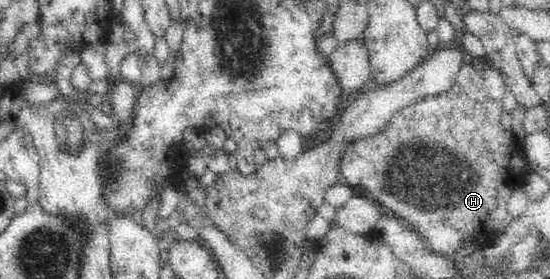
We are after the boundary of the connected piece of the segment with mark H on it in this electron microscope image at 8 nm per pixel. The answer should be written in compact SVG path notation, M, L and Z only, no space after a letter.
M464 61L455 77L455 84L450 90L420 98L412 105L399 109L380 133L377 133L374 137L364 137L364 139L352 141L349 149L346 149L346 153L344 153L344 157L342 157L340 163L342 183L351 188L354 187L354 185L362 185L362 187L366 189L365 191L368 193L368 197L374 197L382 207L386 207L390 213L394 213L396 218L406 219L406 221L412 225L412 231L416 231L419 237L424 240L426 248L428 248L432 254L444 258L452 256L456 249L458 249L458 245L465 239L468 239L468 237L481 237L482 240L486 241L488 239L486 229L505 229L506 232L506 228L510 224L510 216L508 216L508 212L506 212L505 208L508 198L516 189L524 187L526 181L524 160L522 160L524 156L522 143L513 139L512 132L504 130L500 123L503 110L501 101L494 101L484 97L482 82L483 80L480 79L480 71L476 71L476 68L472 67L472 64L468 64Z

